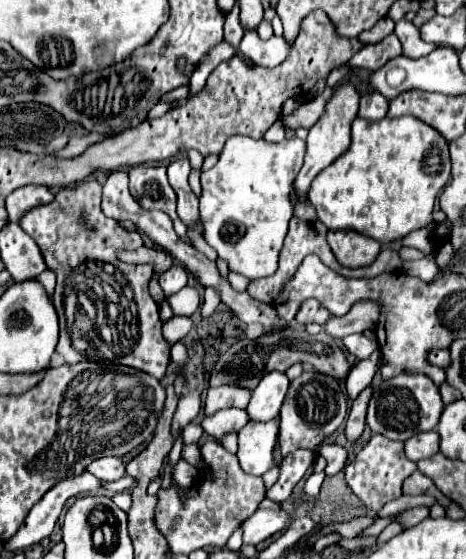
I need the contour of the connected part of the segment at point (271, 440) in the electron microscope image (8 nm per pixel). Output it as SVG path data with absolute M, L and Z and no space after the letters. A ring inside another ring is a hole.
M279 420L247 422L239 430L239 464L247 474L263 476L275 466L275 442L279 432Z

